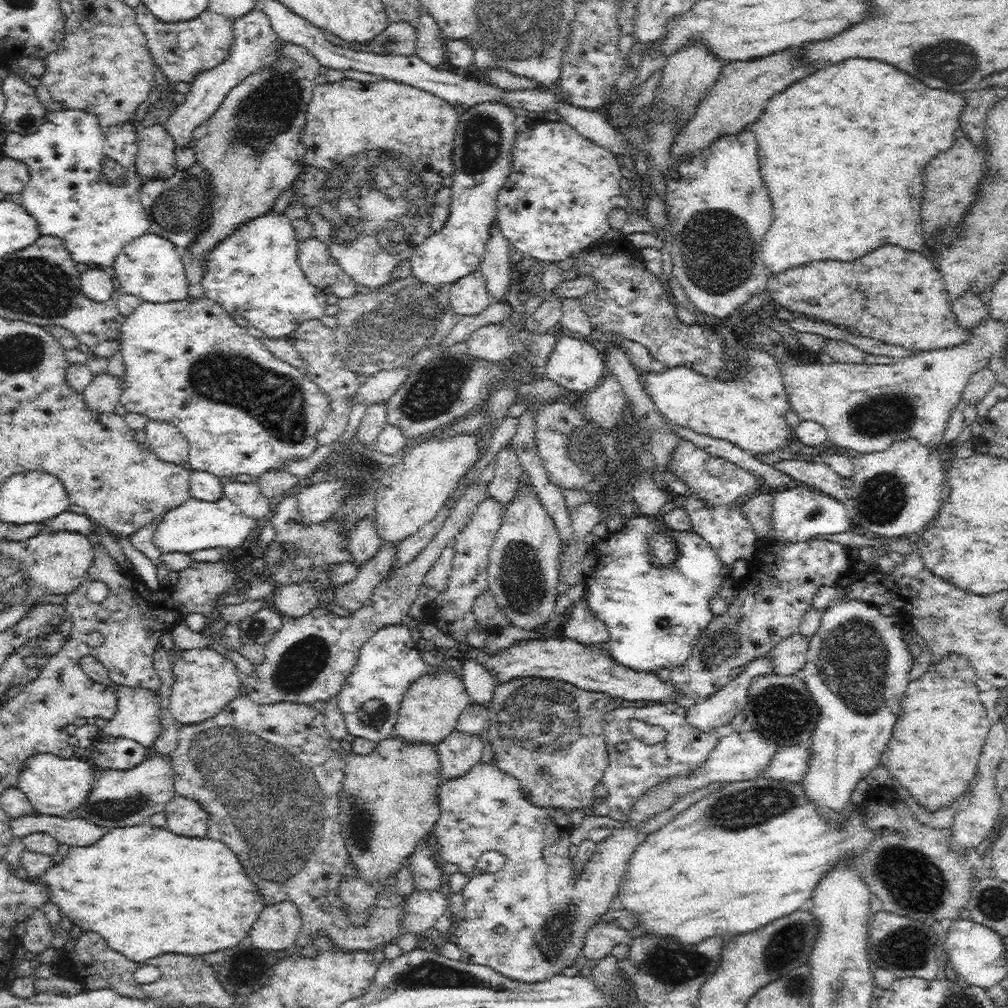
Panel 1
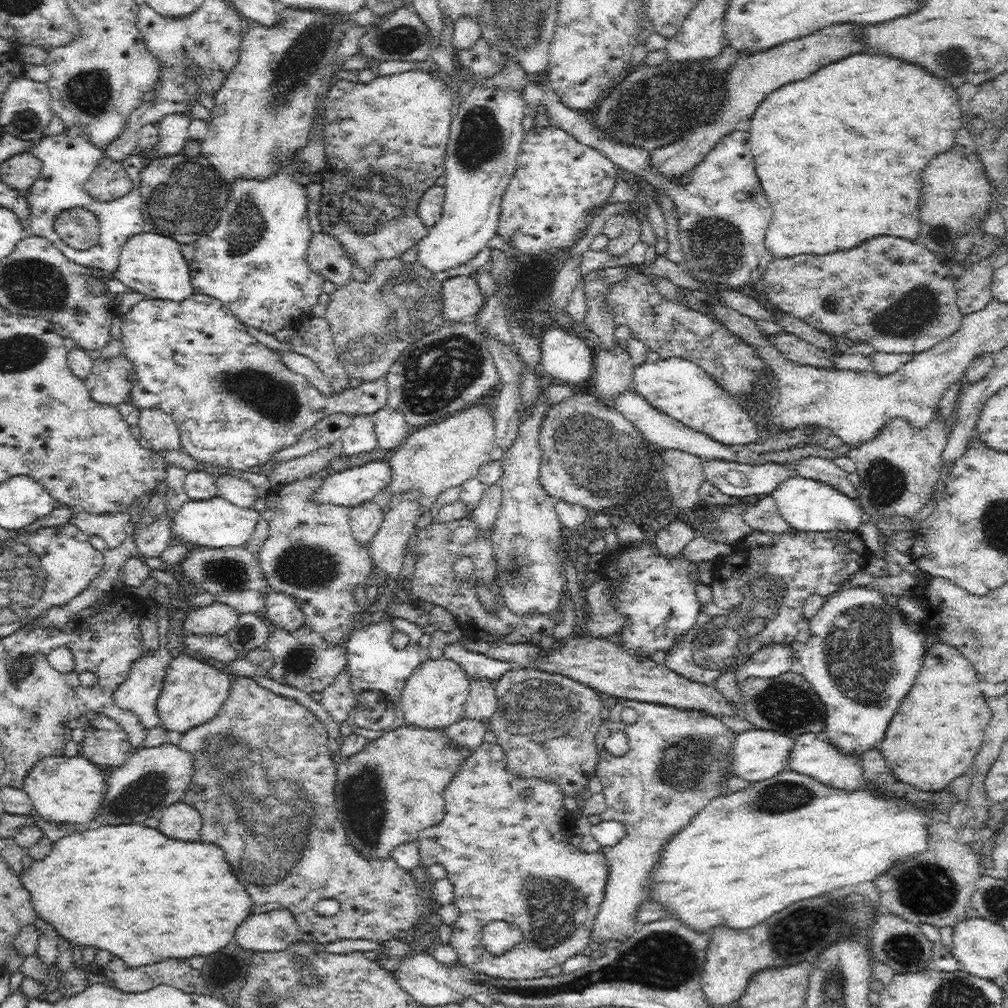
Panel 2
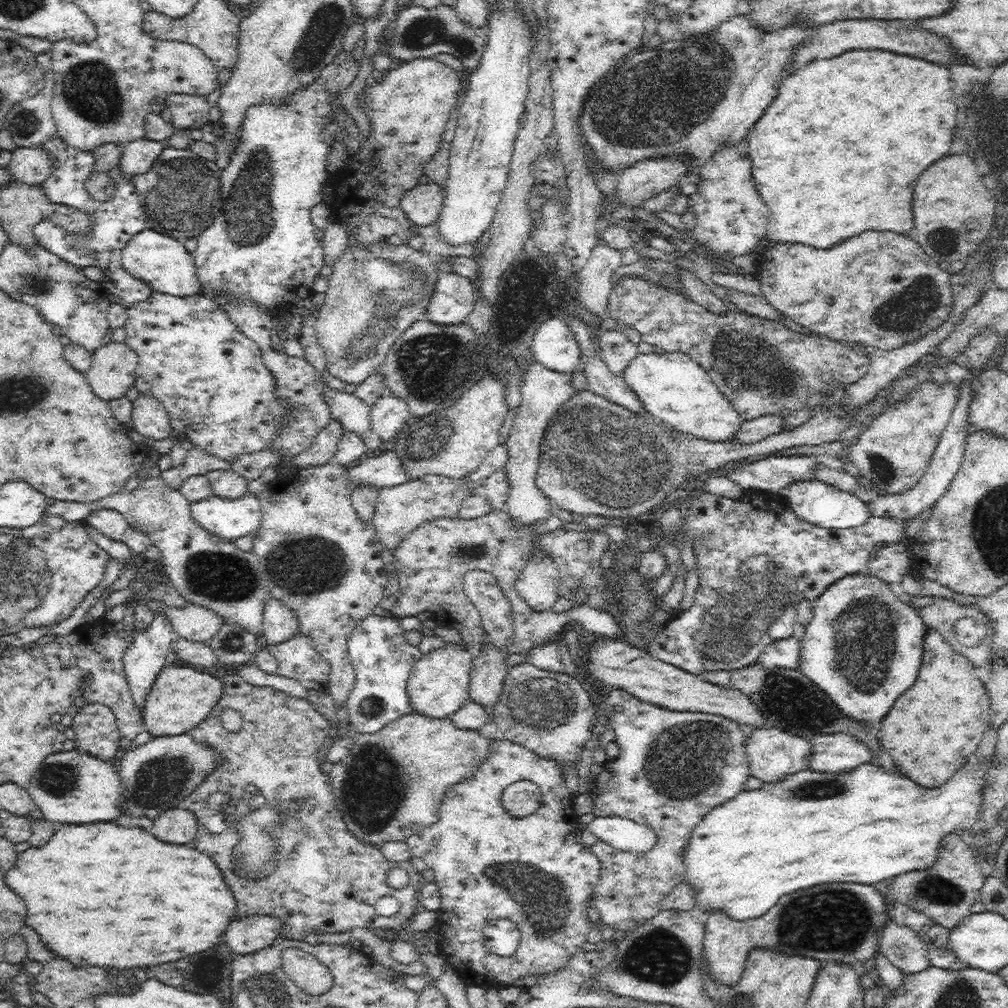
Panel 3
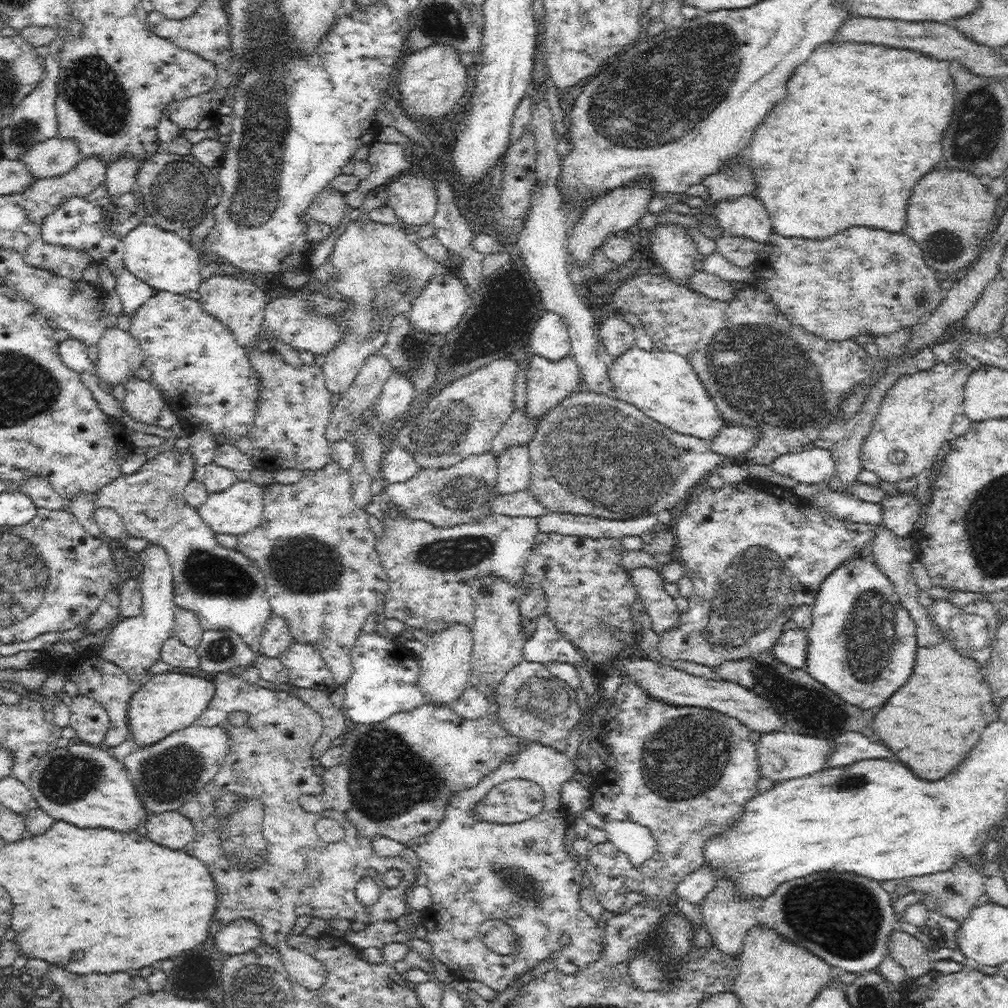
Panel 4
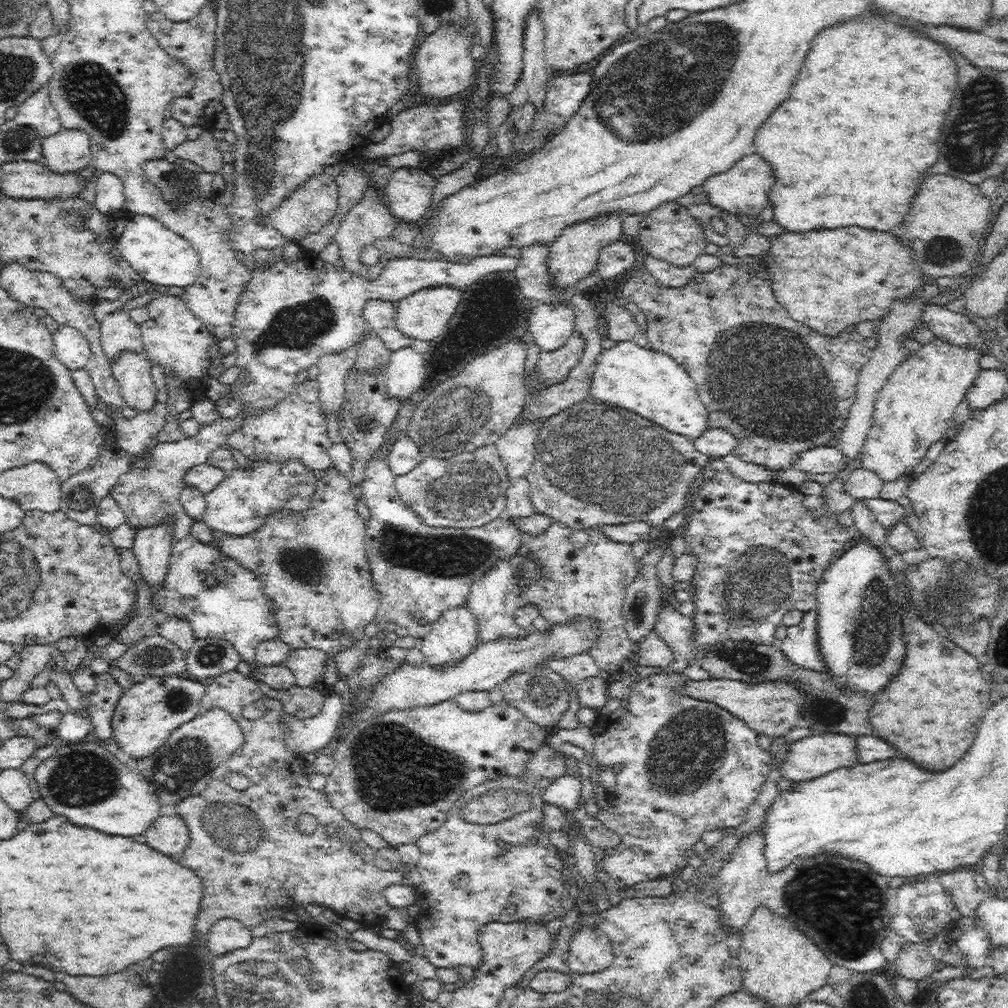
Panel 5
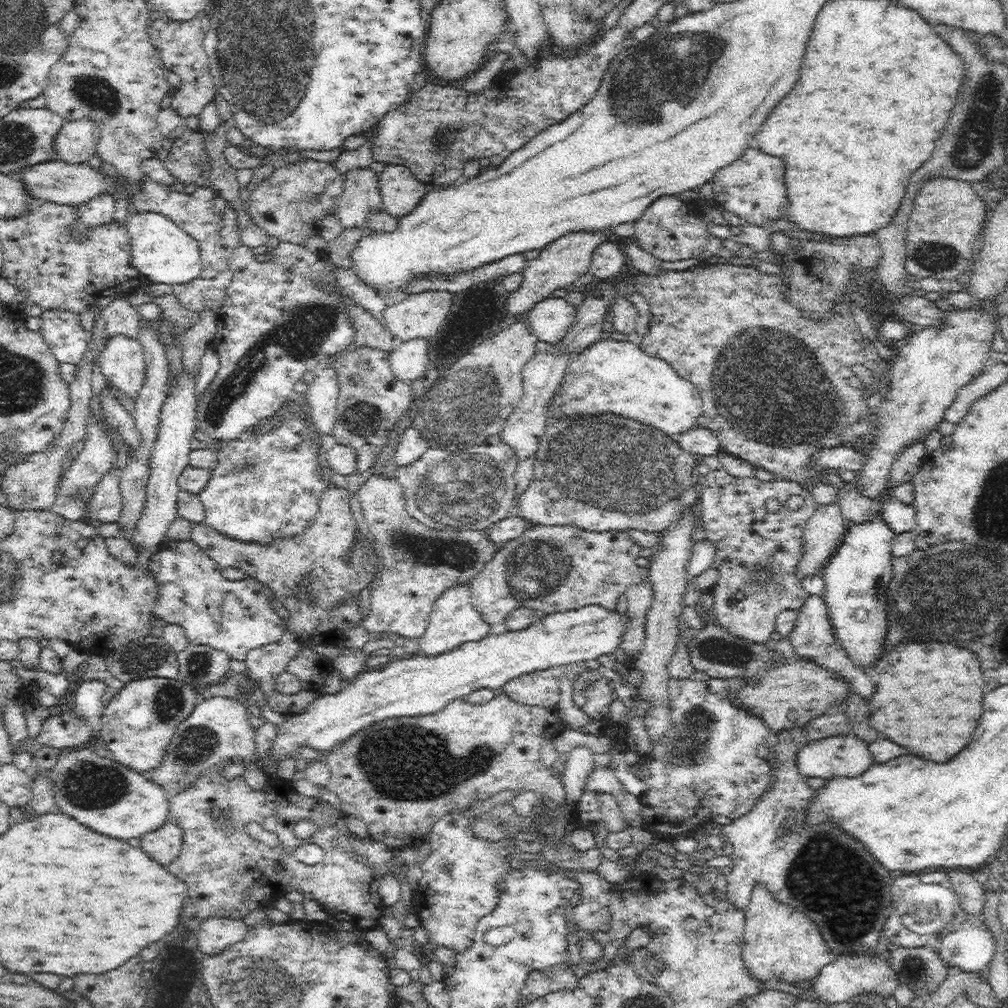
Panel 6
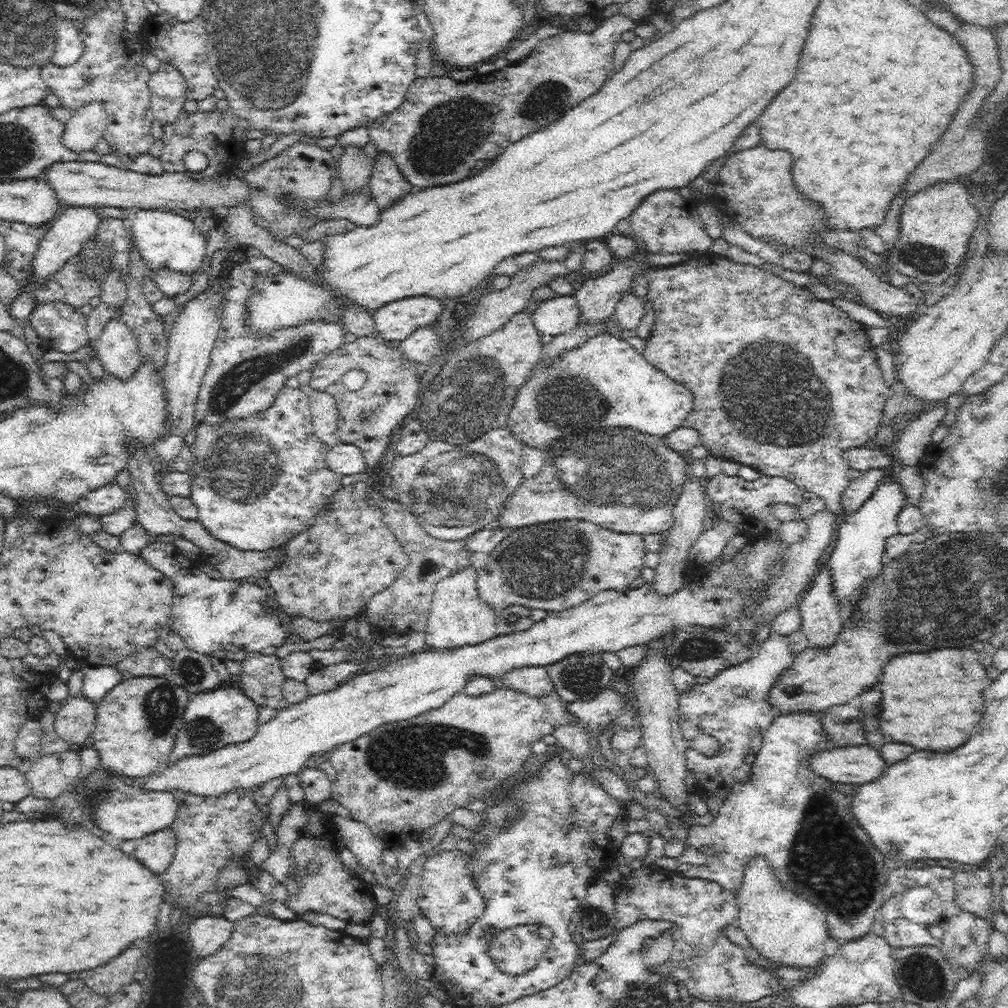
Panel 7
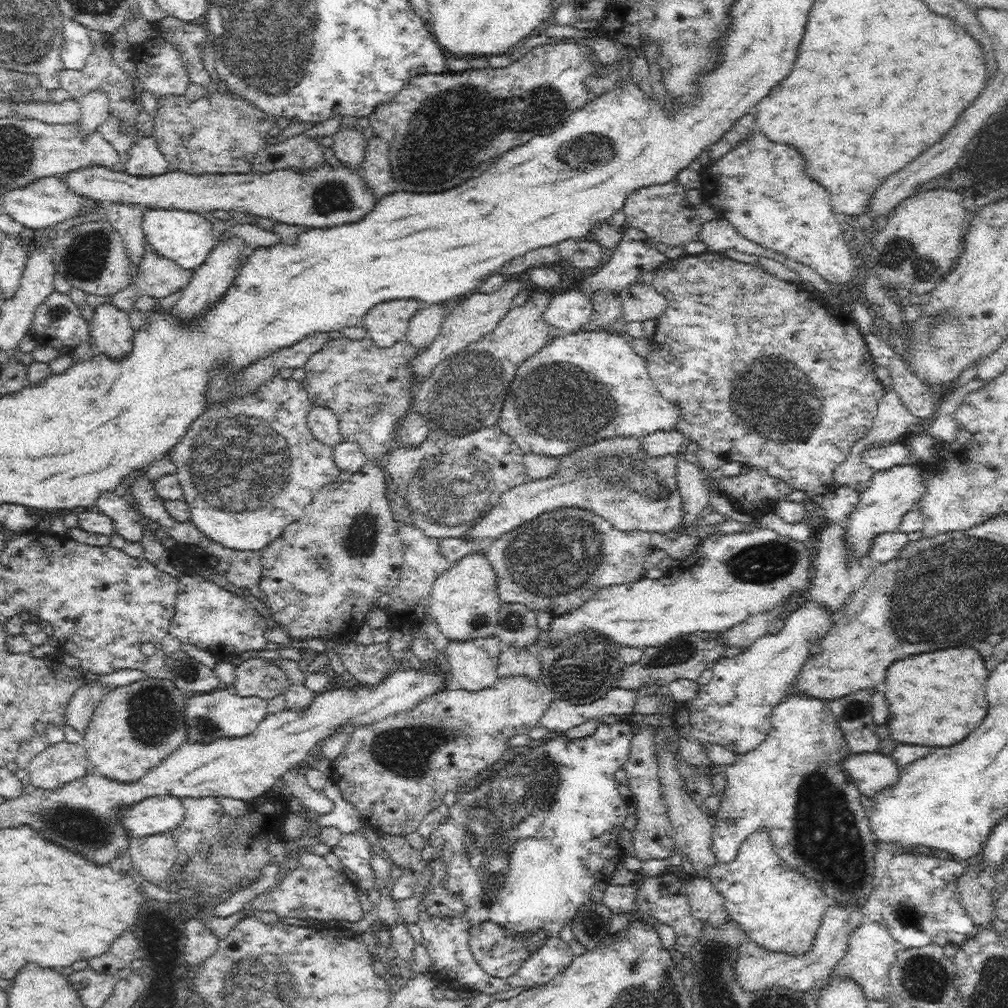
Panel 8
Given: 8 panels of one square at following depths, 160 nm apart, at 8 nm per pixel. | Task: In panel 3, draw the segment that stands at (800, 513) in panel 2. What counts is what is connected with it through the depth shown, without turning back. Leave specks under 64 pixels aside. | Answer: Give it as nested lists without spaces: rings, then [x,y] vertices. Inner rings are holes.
[[[818,479],[791,484],[781,489],[780,493],[795,508],[796,514],[800,518],[826,528],[860,526],[866,524],[866,521],[873,515],[866,500],[858,498],[855,494],[842,492]]]

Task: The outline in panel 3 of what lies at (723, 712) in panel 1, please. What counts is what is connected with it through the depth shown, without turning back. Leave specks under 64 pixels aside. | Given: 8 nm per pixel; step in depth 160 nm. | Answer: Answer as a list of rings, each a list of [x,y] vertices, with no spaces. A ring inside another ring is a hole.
[[[792,635],[769,644],[759,658],[759,662],[766,668],[770,666],[796,668],[799,666],[800,653],[801,640]]]

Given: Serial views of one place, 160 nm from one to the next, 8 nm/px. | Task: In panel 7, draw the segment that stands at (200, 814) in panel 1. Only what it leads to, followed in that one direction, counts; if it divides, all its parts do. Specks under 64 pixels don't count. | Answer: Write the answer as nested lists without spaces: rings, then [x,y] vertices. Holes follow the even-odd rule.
[[[170,828],[135,839],[135,843],[133,854],[136,860],[154,874],[162,874],[168,869],[177,847],[176,837]]]

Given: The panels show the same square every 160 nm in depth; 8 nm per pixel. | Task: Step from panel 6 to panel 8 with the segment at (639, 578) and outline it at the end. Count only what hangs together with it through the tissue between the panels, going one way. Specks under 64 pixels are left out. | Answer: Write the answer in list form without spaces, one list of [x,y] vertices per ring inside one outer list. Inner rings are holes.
[[[560,506],[552,509],[544,510],[538,513],[527,522],[522,522],[520,526],[516,526],[503,534],[501,538],[494,539],[490,544],[489,551],[487,552],[488,560],[492,563],[494,570],[497,574],[498,592],[500,593],[501,602],[504,603],[518,603],[526,606],[531,611],[536,612],[549,612],[553,619],[558,618],[560,615],[566,615],[578,610],[582,604],[590,600],[595,592],[602,587],[611,587],[612,585],[628,584],[640,580],[646,574],[646,558],[652,554],[655,547],[652,545],[652,534],[646,530],[630,530],[624,531],[616,528],[609,520],[606,520],[602,515],[586,508],[585,506]]]

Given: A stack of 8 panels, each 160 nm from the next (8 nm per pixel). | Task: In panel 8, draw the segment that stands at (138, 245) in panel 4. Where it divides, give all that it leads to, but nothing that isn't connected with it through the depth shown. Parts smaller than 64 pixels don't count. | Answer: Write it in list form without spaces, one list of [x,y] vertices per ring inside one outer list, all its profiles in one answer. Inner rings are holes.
[[[155,207],[145,213],[143,231],[156,252],[166,256],[181,268],[194,271],[204,263],[217,238],[212,231],[212,222],[199,212],[180,208]]]

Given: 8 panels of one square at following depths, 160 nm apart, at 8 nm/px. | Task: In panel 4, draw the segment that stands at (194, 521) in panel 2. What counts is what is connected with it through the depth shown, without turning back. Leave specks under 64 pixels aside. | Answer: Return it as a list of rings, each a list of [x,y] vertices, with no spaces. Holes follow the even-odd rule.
[[[237,479],[228,488],[208,495],[208,498],[197,508],[198,514],[214,533],[220,532],[236,536],[245,534],[261,524],[264,493],[267,488],[268,485]]]

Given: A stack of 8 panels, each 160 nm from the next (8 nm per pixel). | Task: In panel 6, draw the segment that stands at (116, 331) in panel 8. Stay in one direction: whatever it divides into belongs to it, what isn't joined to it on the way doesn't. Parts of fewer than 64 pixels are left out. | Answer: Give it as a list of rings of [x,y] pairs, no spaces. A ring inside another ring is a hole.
[[[116,332],[105,339],[98,367],[107,383],[136,398],[144,383],[142,345],[135,337]]]

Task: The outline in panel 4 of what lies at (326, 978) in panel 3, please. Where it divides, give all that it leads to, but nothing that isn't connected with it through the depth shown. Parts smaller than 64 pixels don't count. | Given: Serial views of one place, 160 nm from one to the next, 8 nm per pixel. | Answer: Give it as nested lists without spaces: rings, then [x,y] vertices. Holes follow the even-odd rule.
[[[226,672],[216,673],[214,692],[206,710],[199,716],[200,725],[222,725],[232,735],[232,750],[220,765],[216,776],[195,798],[180,806],[178,811],[193,824],[196,836],[184,847],[188,855],[205,865],[216,886],[216,908],[210,918],[208,932],[216,932],[234,919],[245,918],[258,926],[261,940],[279,949],[285,969],[292,979],[306,988],[320,988],[326,980],[326,967],[302,948],[288,947],[287,937],[292,933],[296,918],[311,915],[322,919],[341,918],[369,924],[378,920],[396,921],[404,916],[408,906],[400,894],[415,885],[417,871],[398,856],[378,856],[369,846],[369,840],[355,830],[346,818],[343,826],[346,834],[337,843],[325,841],[316,832],[318,813],[312,814],[300,806],[301,796],[318,795],[323,792],[321,777],[314,774],[312,749],[324,732],[322,717],[312,711],[298,697],[286,695],[286,691],[270,685],[250,684],[248,681]],[[247,711],[249,721],[244,726],[234,726],[230,714]],[[390,870],[404,876],[403,883],[388,886],[385,876]],[[370,877],[380,887],[381,895],[376,904],[365,907],[355,895],[360,879]]]

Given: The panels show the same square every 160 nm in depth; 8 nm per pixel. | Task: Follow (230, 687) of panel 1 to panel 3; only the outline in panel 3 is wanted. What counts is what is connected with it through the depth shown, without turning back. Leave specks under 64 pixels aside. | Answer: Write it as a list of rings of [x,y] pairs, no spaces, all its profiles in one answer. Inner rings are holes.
[[[162,667],[156,674],[154,684],[144,696],[140,718],[145,731],[152,739],[164,736],[177,736],[192,730],[196,724],[202,723],[222,694],[221,679],[208,673],[195,671],[190,667]]]

